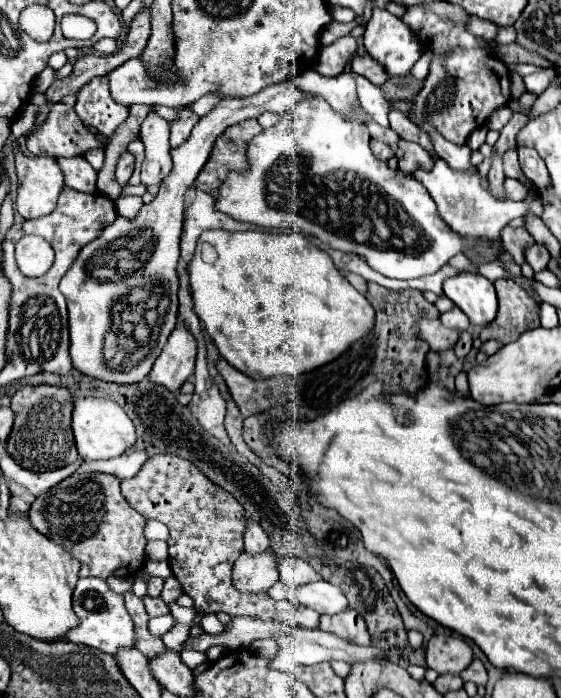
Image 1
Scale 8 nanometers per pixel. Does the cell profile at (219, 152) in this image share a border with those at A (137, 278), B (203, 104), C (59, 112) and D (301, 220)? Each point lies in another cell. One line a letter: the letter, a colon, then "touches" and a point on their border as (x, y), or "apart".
A: touches (215, 142)
B: apart
C: apart
D: touches (246, 160)

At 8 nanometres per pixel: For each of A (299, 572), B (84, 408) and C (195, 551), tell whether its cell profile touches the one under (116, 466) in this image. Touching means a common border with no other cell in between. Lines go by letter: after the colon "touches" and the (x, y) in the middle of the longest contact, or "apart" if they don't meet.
A: apart
B: touches (108, 458)
C: touches (138, 471)

